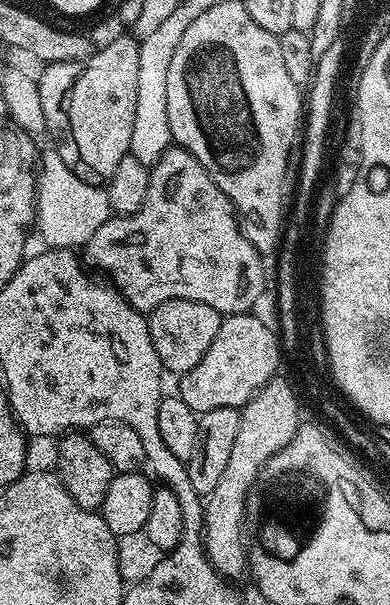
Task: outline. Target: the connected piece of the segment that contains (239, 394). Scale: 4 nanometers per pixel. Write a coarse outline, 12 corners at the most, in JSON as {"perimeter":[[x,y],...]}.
{"perimeter":[[254,313],[223,318],[176,394],[199,415],[241,409],[270,379],[280,339]]}

